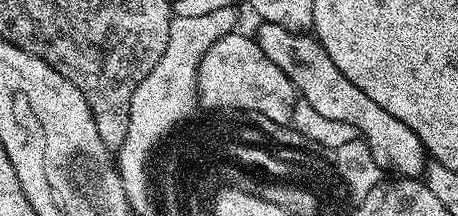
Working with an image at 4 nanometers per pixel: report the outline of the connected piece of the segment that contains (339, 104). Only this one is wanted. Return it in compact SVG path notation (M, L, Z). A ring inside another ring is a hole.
M259 22L257 26L256 42L264 49L264 57L290 78L295 92L306 99L312 109L317 109L324 117L332 117L332 121L348 121L348 125L355 127L368 149L372 149L372 157L376 157L376 165L380 165L383 172L398 177L418 177L425 172L428 156L420 137L416 137L404 121L396 121L388 109L380 109L368 93L360 93L360 89L336 69L336 61L328 57L313 34L289 31L284 25L271 23Z

